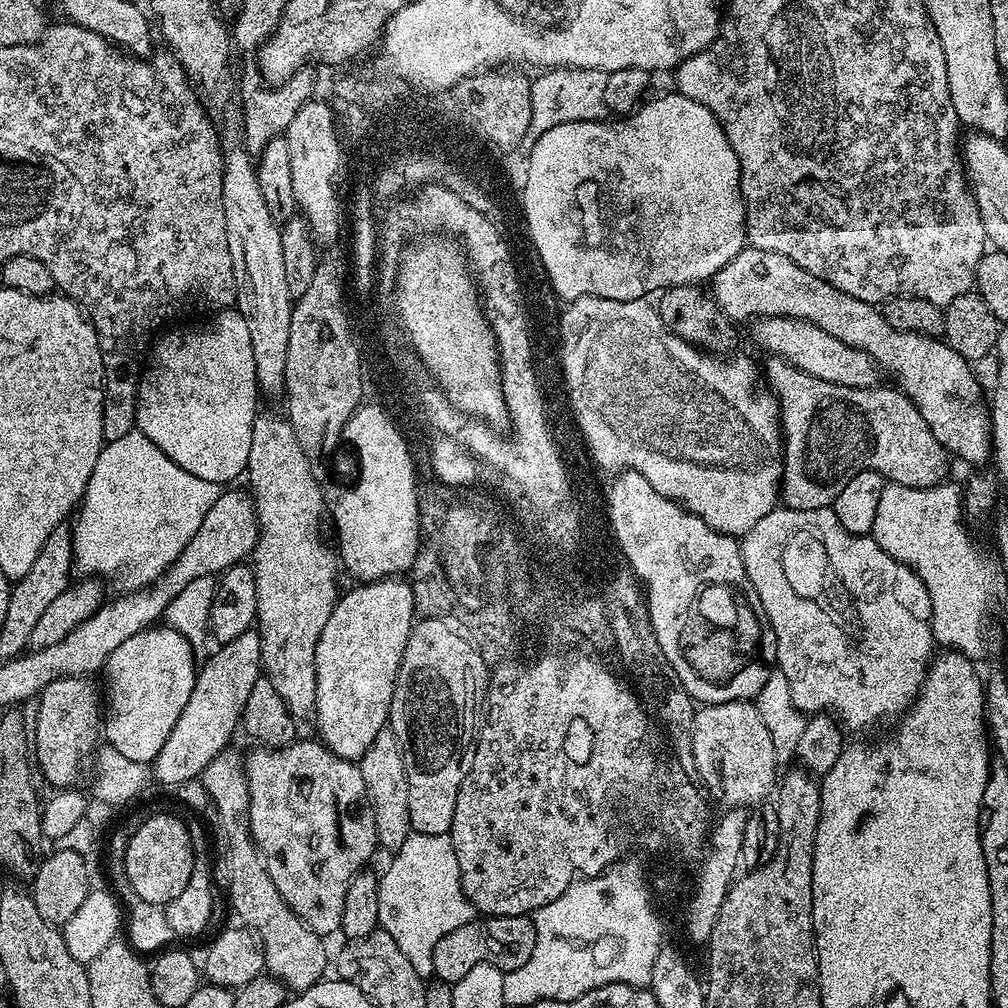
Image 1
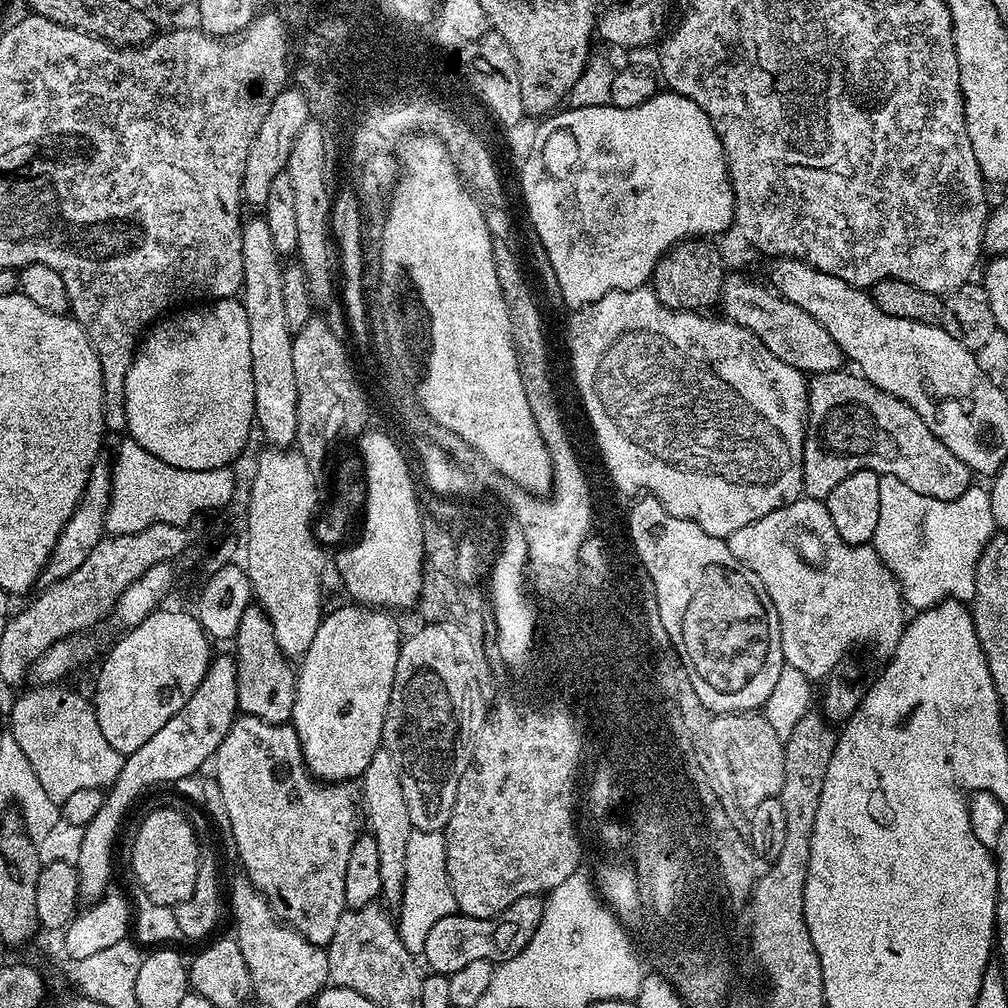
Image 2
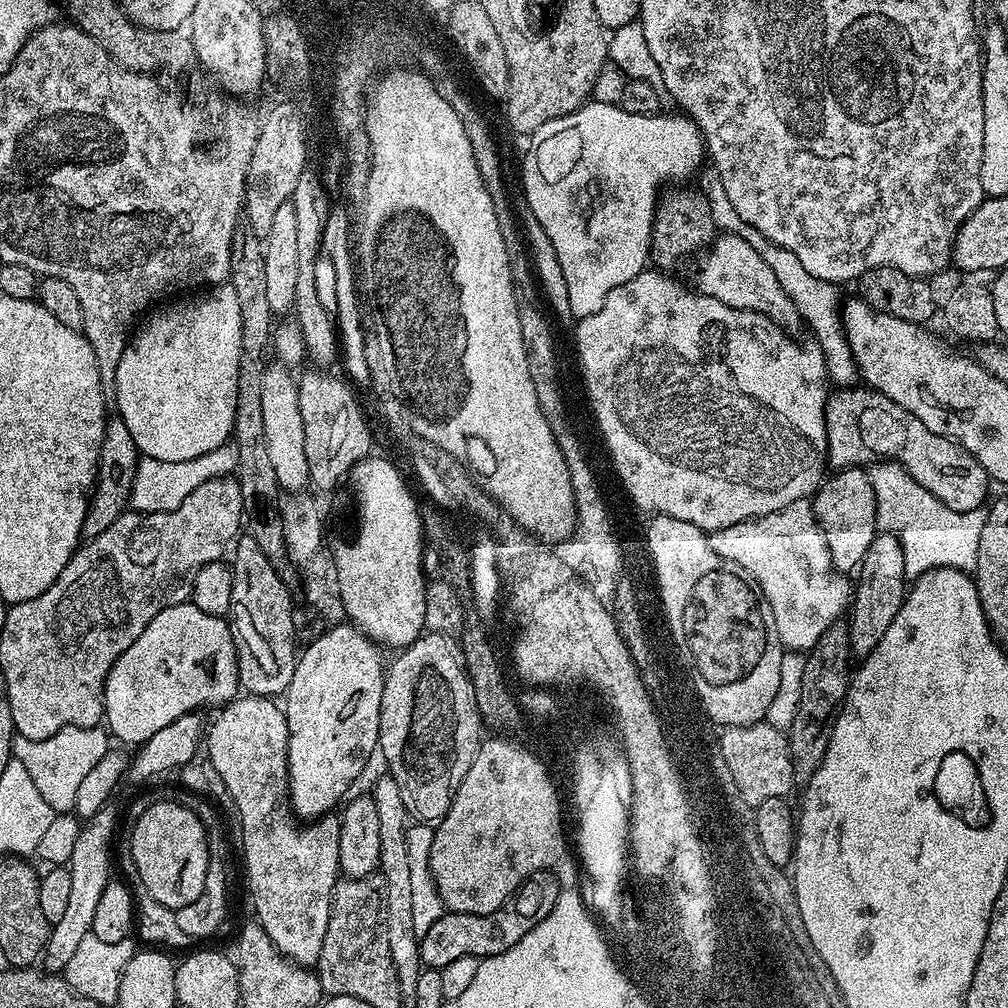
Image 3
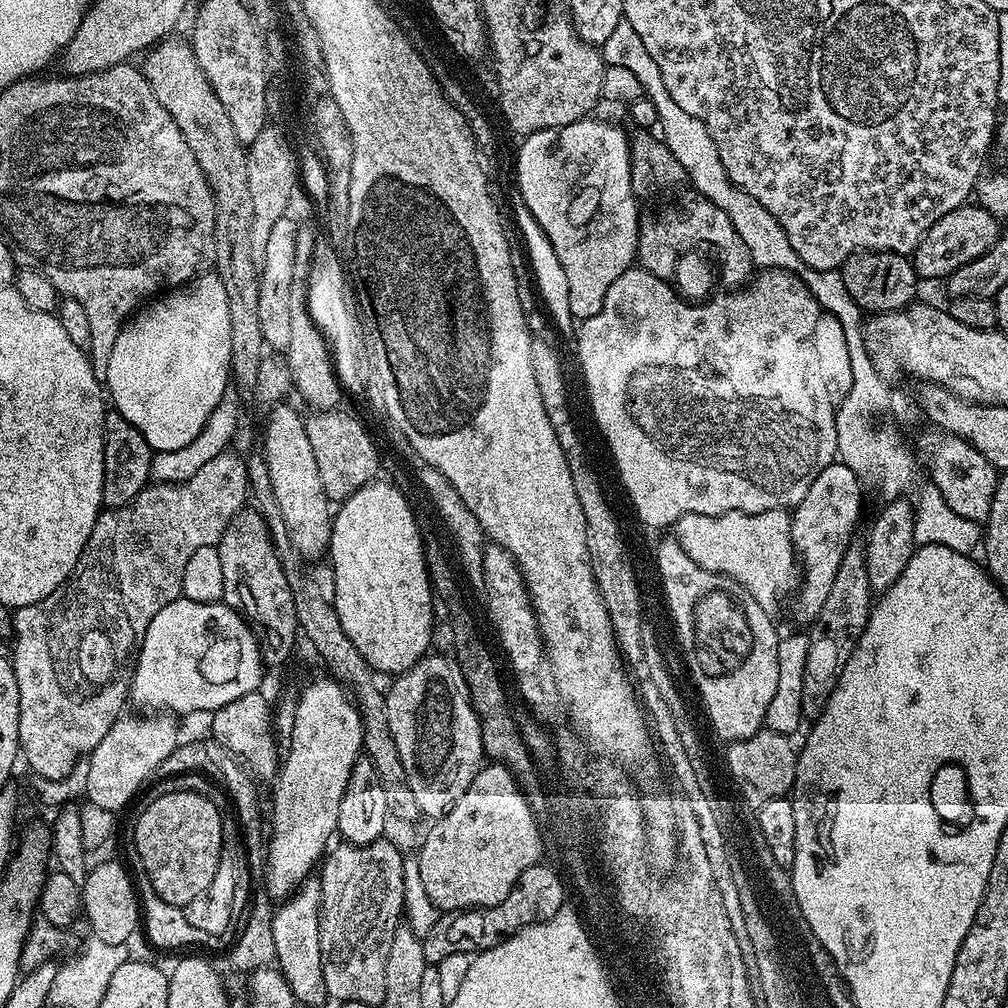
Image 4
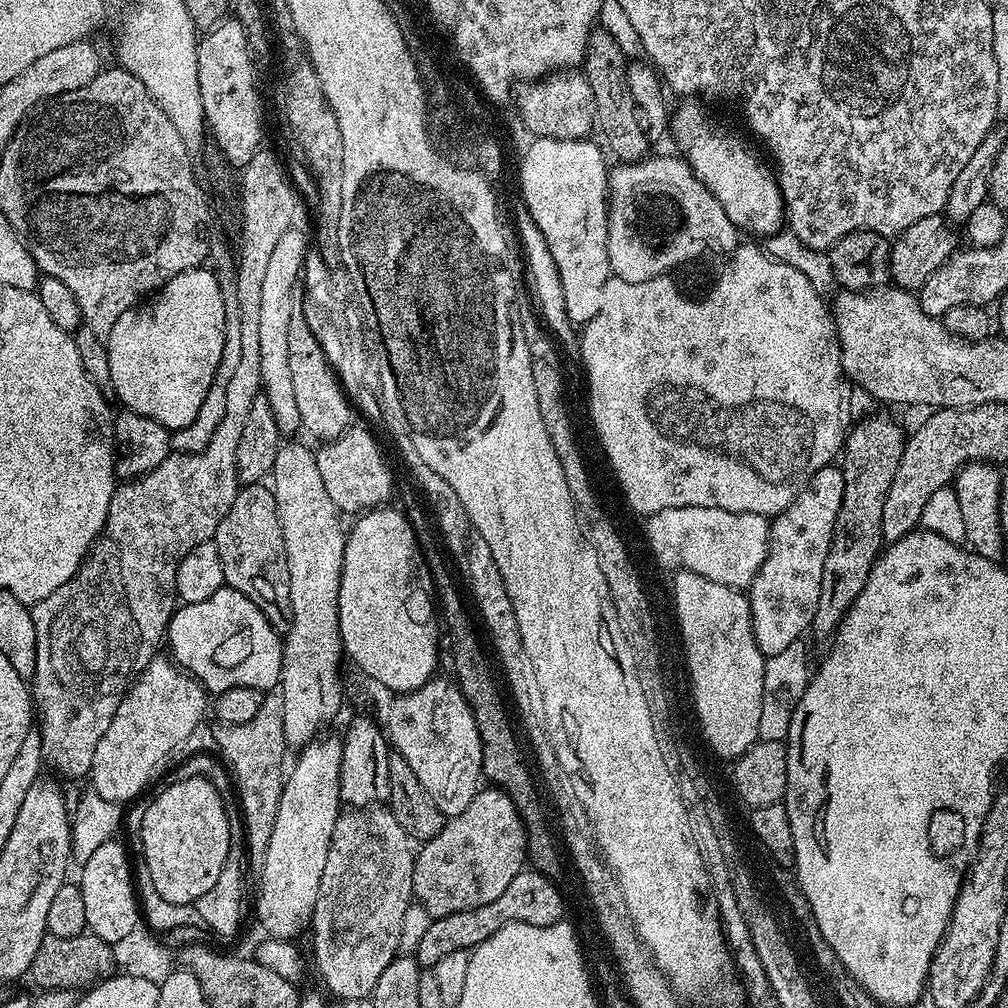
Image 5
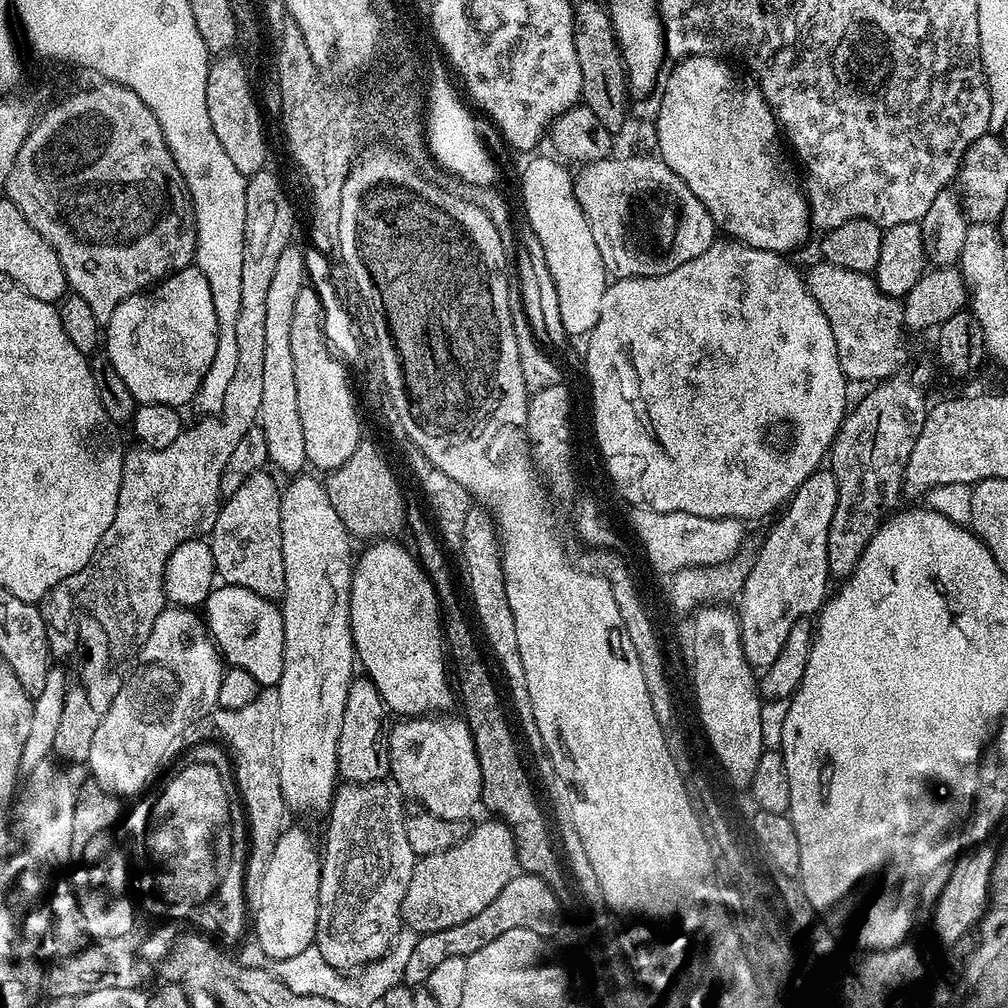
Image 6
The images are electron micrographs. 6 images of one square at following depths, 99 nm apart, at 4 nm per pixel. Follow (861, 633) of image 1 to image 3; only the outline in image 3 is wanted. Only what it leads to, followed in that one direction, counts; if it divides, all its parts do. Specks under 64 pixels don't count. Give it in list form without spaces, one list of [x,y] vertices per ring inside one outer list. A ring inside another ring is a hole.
[[[811,499],[790,502],[781,512],[726,526],[711,533],[708,544],[714,554],[742,566],[758,582],[770,610],[774,610],[774,622],[785,649],[807,653],[830,626],[837,624],[843,617],[840,615],[849,611],[853,585],[832,565],[828,538],[816,523]]]

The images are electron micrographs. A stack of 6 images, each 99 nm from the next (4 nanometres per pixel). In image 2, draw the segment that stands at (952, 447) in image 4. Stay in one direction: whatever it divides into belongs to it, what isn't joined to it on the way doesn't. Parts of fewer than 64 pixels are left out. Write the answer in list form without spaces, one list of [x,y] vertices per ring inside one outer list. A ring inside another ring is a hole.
[[[848,370],[813,375],[808,381],[803,495],[810,500],[827,501],[830,490],[834,490],[842,478],[850,478],[850,474],[863,468],[874,470],[881,476],[898,478],[898,482],[906,482],[910,490],[918,490],[918,494],[926,494],[926,498],[939,500],[957,500],[974,484],[972,469],[966,466],[966,462],[962,462],[962,458],[958,458],[958,454],[950,454],[946,445],[928,429],[922,418],[918,418],[909,404],[894,398],[894,394],[886,394],[886,390],[878,390],[878,386],[859,374],[851,376]]]

